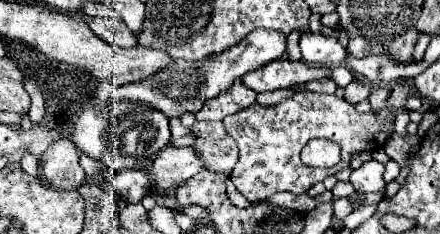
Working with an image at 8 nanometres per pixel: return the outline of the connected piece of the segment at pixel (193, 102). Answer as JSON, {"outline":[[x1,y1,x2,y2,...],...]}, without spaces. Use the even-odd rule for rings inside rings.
{"outline":[[258,28,252,34,248,34,248,38,244,38,244,42,232,46,230,50,224,50,222,54,210,56,200,62,176,60,176,66,172,66,172,70,164,70,164,74,158,74,156,78,148,78,148,82,136,82,136,84,124,86,124,88,112,88,112,86,108,86,108,82,100,82,98,90,96,90,96,102,100,106,106,106,110,100,116,100,116,98,136,100,136,102,144,102,148,106,152,104,162,114,168,114,168,118,180,116,184,112,196,114,204,106,206,100,218,96,244,72,260,68,276,58,282,58,284,54,286,54,286,34,276,32,276,30]]}

